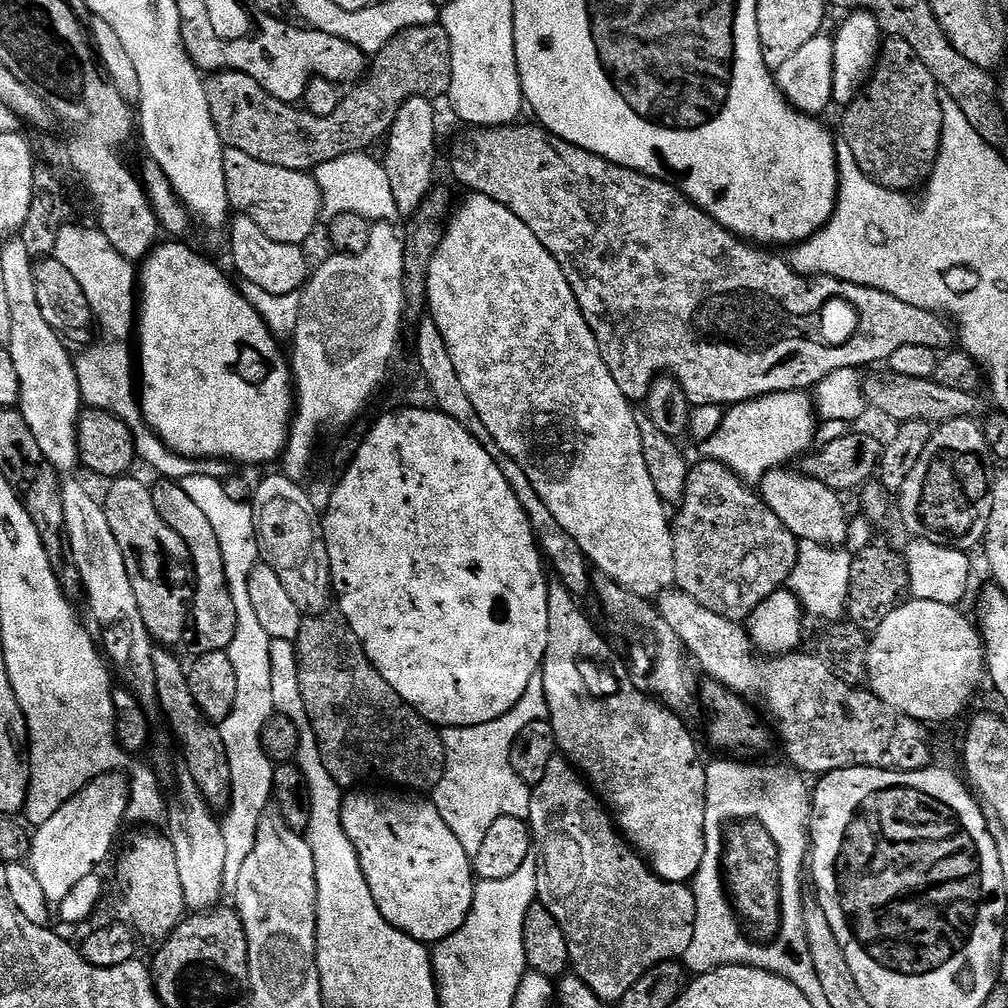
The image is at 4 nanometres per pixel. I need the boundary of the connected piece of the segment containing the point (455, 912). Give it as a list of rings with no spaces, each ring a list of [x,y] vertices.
[[[352,790],[344,796],[342,830],[346,830],[346,838],[350,838],[358,854],[362,874],[365,875],[382,917],[390,926],[404,931],[410,938],[427,946],[435,946],[450,938],[450,934],[454,934],[464,925],[474,902],[478,880],[474,875],[473,857],[462,850],[462,842],[458,842],[450,826],[442,822],[442,814],[438,814],[431,799],[420,794],[405,794],[400,790],[360,791],[364,790]]]

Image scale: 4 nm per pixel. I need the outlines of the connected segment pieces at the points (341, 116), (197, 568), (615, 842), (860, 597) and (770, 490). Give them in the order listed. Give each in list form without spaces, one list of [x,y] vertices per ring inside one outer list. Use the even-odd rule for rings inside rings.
[[[437,22],[430,26],[414,26],[413,28],[403,28],[393,40],[391,40],[381,52],[375,53],[371,57],[370,63],[366,68],[366,75],[359,82],[351,85],[341,95],[338,110],[334,110],[334,114],[326,114],[319,116],[318,114],[310,114],[301,110],[299,107],[282,102],[278,98],[274,98],[274,94],[270,94],[266,90],[262,90],[262,86],[258,86],[258,82],[254,82],[254,78],[250,78],[250,74],[242,74],[241,72],[214,72],[207,77],[204,90],[206,98],[210,104],[210,118],[214,118],[214,126],[220,135],[220,141],[223,142],[225,148],[233,148],[234,150],[242,150],[242,154],[250,154],[250,158],[258,158],[258,162],[266,162],[270,166],[282,166],[286,170],[298,170],[299,172],[311,173],[316,168],[322,166],[323,163],[331,162],[334,158],[341,158],[344,154],[354,154],[355,152],[363,152],[371,149],[371,144],[376,144],[385,139],[394,120],[398,115],[398,110],[412,96],[424,96],[428,101],[435,101],[435,96],[440,98],[447,97],[448,87],[450,86],[450,78],[452,77],[452,47],[450,46],[450,38],[446,34],[443,23]]]
[[[157,479],[151,485],[154,507],[162,514],[162,522],[176,535],[177,541],[192,555],[192,572],[196,575],[196,593],[190,596],[190,623],[186,633],[186,644],[193,648],[196,656],[207,652],[227,652],[234,642],[234,630],[238,626],[238,614],[230,586],[226,582],[226,566],[222,562],[222,546],[218,546],[218,534],[210,527],[206,514],[182,490],[175,480]]]
[[[563,755],[553,758],[542,782],[532,788],[527,821],[538,870],[536,899],[557,919],[565,934],[571,971],[599,1000],[615,1005],[654,966],[684,957],[690,938],[694,938],[696,921],[691,887],[671,884],[652,873],[648,861],[618,831],[600,797]]]
[[[868,546],[853,555],[846,616],[849,623],[871,634],[884,616],[893,611],[908,591],[908,566],[905,557],[882,546]]]
[[[787,467],[773,468],[760,479],[759,495],[766,506],[778,514],[778,518],[796,536],[797,541],[808,541],[814,545],[843,545],[848,536],[848,516],[844,513],[841,493],[822,486],[814,478],[801,474],[799,471],[787,472]]]

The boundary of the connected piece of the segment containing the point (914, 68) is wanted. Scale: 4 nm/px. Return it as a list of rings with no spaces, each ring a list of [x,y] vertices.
[[[888,38],[881,43],[868,83],[843,109],[842,143],[850,146],[850,154],[875,184],[911,193],[932,175],[942,136],[941,91],[907,42]]]

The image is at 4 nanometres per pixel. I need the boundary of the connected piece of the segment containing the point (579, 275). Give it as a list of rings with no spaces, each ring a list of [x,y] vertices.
[[[524,123],[506,124],[503,128],[472,126],[464,130],[452,144],[452,176],[462,187],[468,188],[464,190],[494,198],[494,202],[518,214],[518,218],[522,218],[522,222],[526,222],[526,226],[534,230],[534,238],[538,238],[538,242],[546,246],[548,253],[558,262],[562,274],[566,274],[566,282],[570,282],[570,290],[574,290],[578,306],[598,342],[602,362],[606,362],[606,370],[610,370],[614,382],[618,382],[618,387],[622,394],[626,394],[628,401],[647,401],[653,380],[661,374],[667,374],[680,383],[689,404],[693,406],[745,404],[748,400],[756,400],[759,396],[769,396],[775,392],[815,389],[828,374],[846,367],[860,370],[864,368],[863,364],[883,365],[890,358],[890,354],[894,354],[894,350],[899,350],[901,346],[926,346],[944,350],[951,345],[948,344],[951,340],[953,343],[953,325],[941,313],[910,306],[910,302],[902,302],[902,298],[894,298],[877,288],[858,286],[833,276],[799,276],[783,255],[775,256],[772,253],[775,251],[765,250],[747,240],[741,240],[739,236],[714,222],[714,218],[710,218],[710,214],[703,212],[694,202],[687,200],[674,185],[618,166],[590,150],[582,150],[535,123]]]

